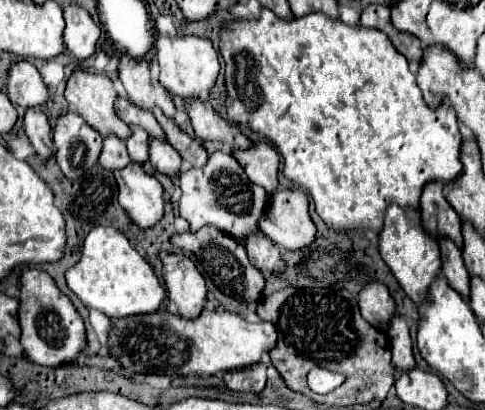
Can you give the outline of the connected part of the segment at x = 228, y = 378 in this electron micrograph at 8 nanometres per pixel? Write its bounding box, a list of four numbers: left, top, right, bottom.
[225,362,265,394]

